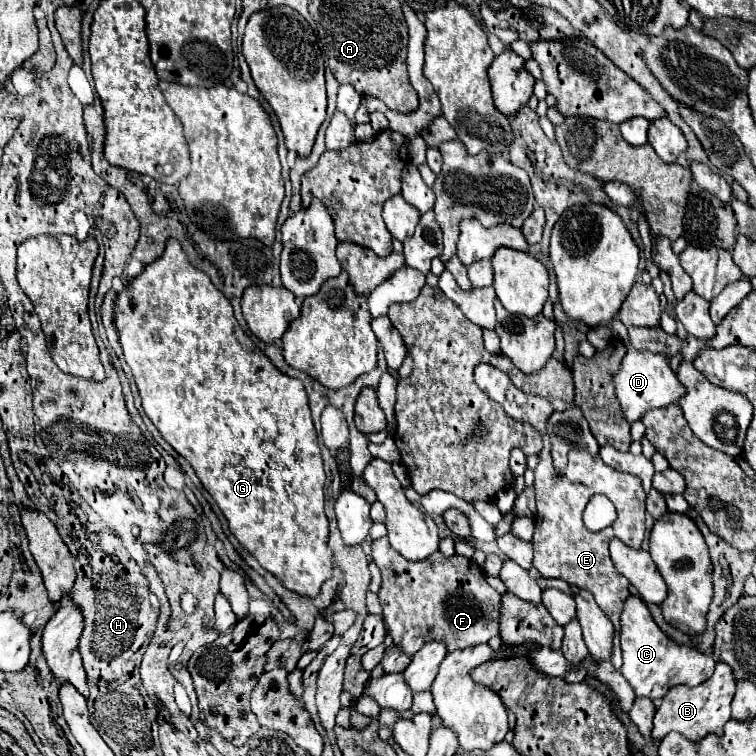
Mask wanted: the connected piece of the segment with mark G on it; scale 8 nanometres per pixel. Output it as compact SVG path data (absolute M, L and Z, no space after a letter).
M170 238L166 244L164 254L154 262L148 264L140 276L136 276L116 298L116 314L114 314L114 324L118 328L120 340L122 340L122 350L124 358L132 370L134 382L138 386L138 392L142 396L142 408L146 416L152 420L152 424L160 430L162 438L180 454L184 456L190 466L194 468L196 476L200 478L202 486L210 492L210 496L216 500L220 506L222 514L228 520L230 532L236 536L236 540L264 566L270 574L274 574L288 590L316 598L320 592L320 586L332 578L332 554L328 550L328 518L324 514L324 466L322 466L322 456L318 448L318 436L314 430L314 422L310 416L308 408L308 396L300 380L290 378L282 374L266 356L264 352L244 334L240 324L236 322L232 314L232 306L228 304L226 296L214 288L210 278L194 268L186 254L180 248L180 242L176 238Z

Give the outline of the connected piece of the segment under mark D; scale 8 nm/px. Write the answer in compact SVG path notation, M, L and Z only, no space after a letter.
M614 318L614 322L612 322L612 332L624 344L628 344L628 354L624 356L622 366L620 366L618 374L614 376L616 396L618 396L618 402L620 402L622 412L624 412L628 422L636 422L636 420L640 420L644 416L644 412L654 410L654 408L670 406L672 402L678 402L680 396L684 396L686 388L680 384L676 372L670 368L670 358L668 356L660 356L660 354L654 354L654 352L634 350L630 346L630 342L628 342L626 326L618 318Z

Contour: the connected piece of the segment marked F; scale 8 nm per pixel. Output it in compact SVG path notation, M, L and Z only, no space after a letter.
M386 536L372 542L372 558L382 572L378 598L384 608L388 634L408 656L414 656L414 652L432 640L444 642L448 652L454 652L486 644L492 636L498 636L502 596L488 586L482 568L474 560L458 554L446 558L442 552L434 552L426 560L410 562L390 546Z

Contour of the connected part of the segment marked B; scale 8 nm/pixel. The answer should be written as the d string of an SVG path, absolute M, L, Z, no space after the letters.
M724 662L716 664L712 678L708 678L708 682L702 682L700 686L670 688L668 694L662 698L662 706L656 710L654 716L654 728L652 728L654 740L662 740L668 732L680 732L694 742L704 738L706 734L722 736L722 728L730 720L730 702L734 692L736 692L736 680L732 676L732 668L728 668L728 664Z

